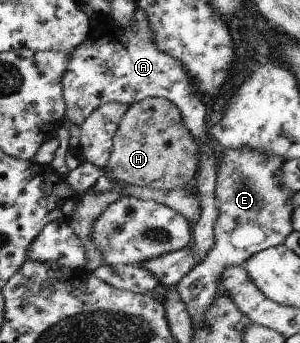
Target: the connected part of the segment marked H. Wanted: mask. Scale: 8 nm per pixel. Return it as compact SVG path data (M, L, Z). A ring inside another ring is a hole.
M165 98L131 104L112 139L106 171L119 182L170 190L190 187L198 169L198 147L185 127L179 108Z

